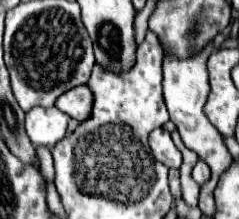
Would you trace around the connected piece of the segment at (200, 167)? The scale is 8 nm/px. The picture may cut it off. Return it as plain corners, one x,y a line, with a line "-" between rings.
198,161
198,163
194,165
194,169
192,169
192,179
194,179
198,185
202,185
204,181
208,181
208,177
210,177
210,167
208,167
204,161

